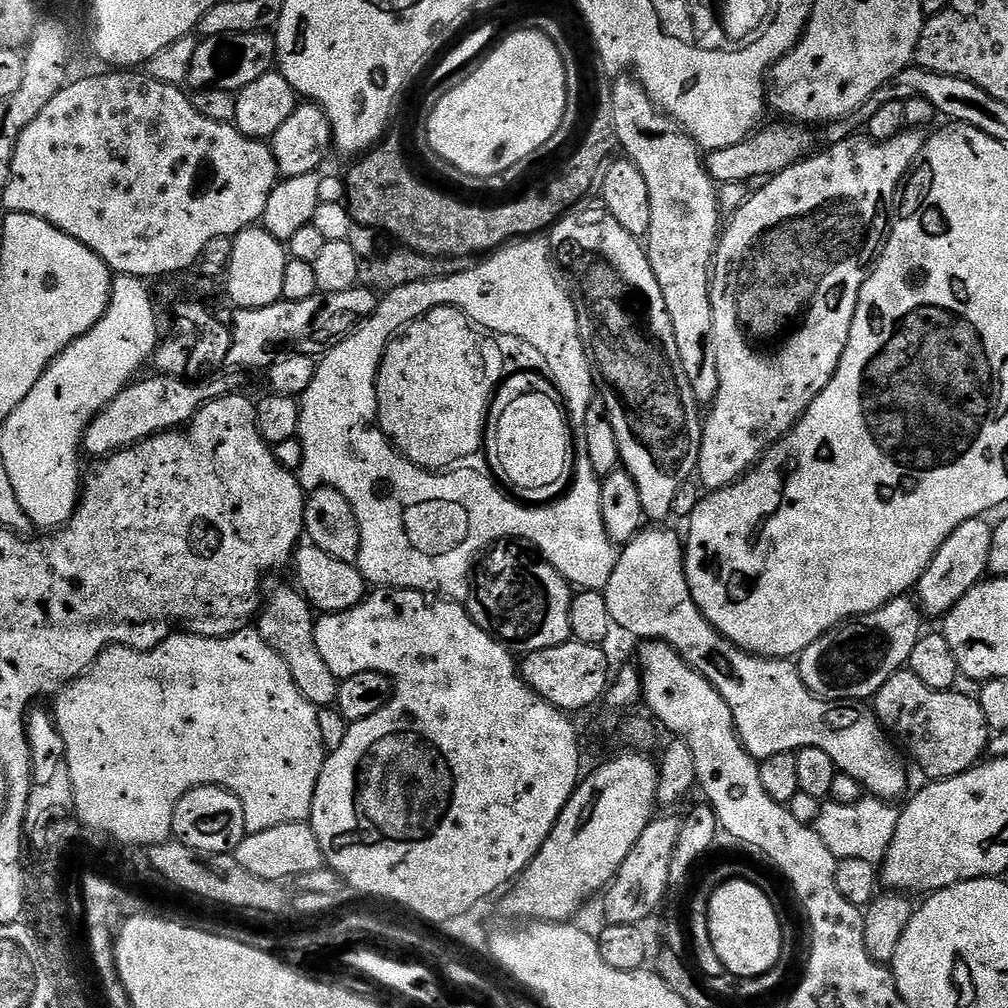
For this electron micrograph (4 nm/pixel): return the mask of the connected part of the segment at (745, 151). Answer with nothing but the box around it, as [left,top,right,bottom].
[705,122,816,185]

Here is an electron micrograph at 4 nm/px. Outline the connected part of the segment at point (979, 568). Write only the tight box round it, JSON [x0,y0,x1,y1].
[914,518,993,618]

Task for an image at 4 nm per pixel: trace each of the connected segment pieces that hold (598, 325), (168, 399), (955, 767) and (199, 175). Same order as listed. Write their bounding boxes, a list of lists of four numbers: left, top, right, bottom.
[[550,207,702,522],[82,375,226,458],[874,670,990,781],[2,70,278,278]]

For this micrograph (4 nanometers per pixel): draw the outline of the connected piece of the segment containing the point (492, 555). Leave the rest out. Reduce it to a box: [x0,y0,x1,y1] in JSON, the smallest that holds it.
[466,538,573,654]

